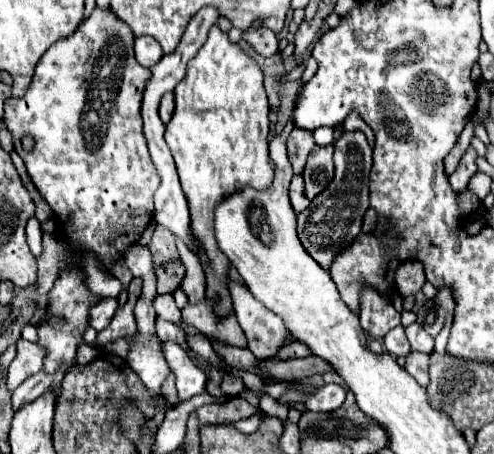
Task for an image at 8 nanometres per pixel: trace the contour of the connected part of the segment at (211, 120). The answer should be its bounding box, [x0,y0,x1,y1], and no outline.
[165,26,273,314]

